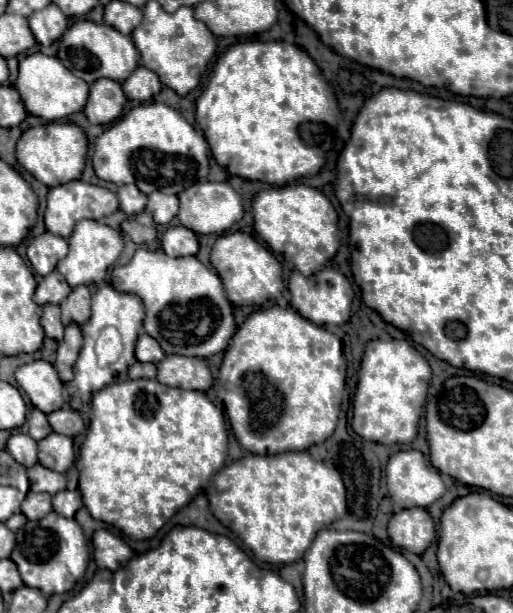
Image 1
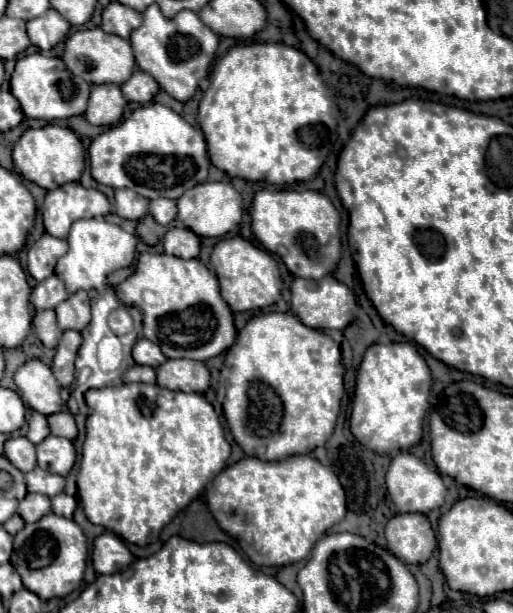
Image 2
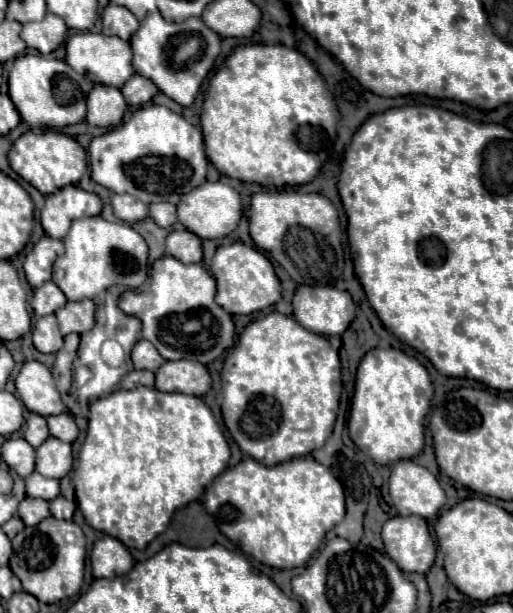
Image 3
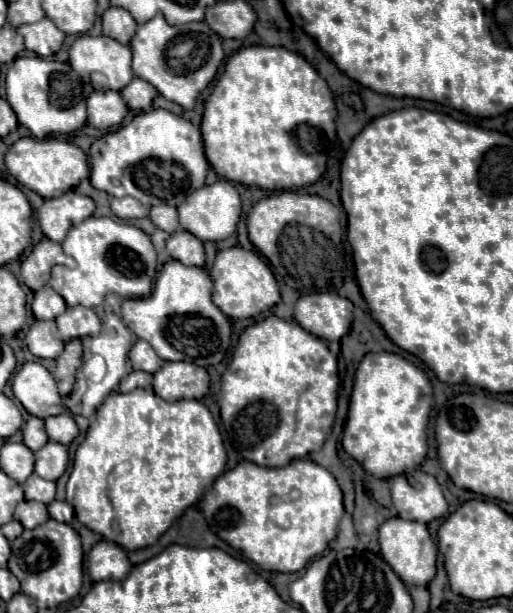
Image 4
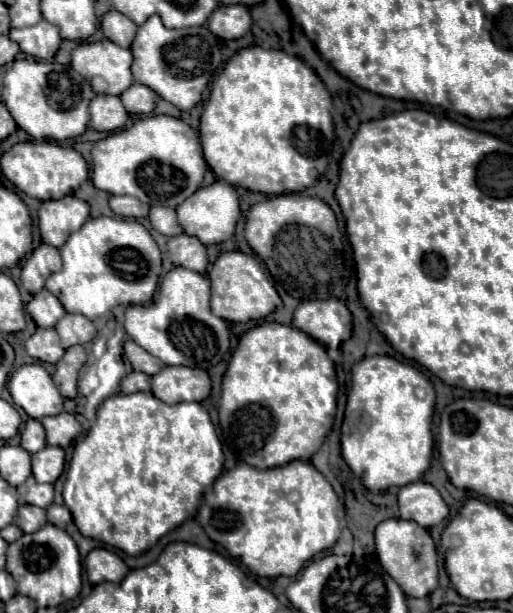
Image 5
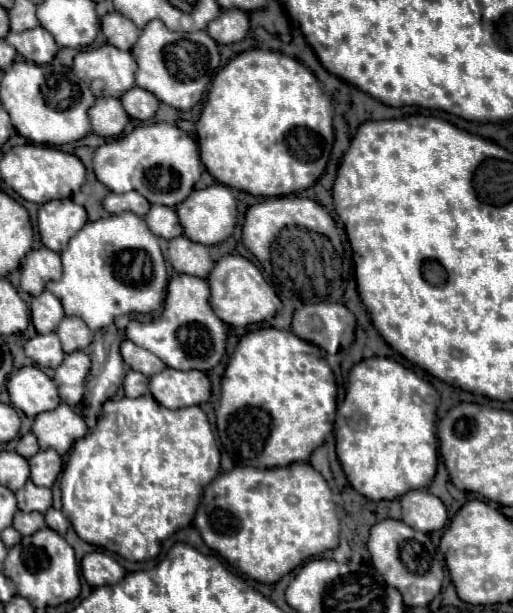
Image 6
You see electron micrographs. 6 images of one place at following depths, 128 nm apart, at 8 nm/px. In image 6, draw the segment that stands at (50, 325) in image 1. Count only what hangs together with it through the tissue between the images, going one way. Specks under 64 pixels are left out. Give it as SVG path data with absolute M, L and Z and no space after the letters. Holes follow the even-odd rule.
M54 332L44 336L38 334L26 342L26 356L30 356L38 366L58 368L64 360L64 350Z

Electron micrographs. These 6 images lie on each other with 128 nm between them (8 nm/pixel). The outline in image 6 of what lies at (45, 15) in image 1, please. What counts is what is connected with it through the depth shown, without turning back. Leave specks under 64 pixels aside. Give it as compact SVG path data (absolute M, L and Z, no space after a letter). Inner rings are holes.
M42 26L24 30L24 32L10 32L6 36L6 42L14 46L16 52L22 54L26 60L36 64L50 64L54 54L58 52L58 46L52 40L52 34Z

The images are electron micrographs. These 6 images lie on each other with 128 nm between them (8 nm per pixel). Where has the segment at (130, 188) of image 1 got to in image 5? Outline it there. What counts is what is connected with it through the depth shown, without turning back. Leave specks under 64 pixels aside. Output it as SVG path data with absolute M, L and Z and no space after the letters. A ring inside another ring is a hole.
M110 196L110 208L114 214L124 218L144 218L150 210L148 204L136 200L134 196Z

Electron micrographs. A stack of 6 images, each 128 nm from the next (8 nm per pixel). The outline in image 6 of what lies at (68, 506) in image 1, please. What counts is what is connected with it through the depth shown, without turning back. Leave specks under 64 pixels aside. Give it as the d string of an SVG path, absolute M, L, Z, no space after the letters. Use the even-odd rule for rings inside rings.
M48 508L48 512L44 514L44 518L46 518L46 526L48 526L48 528L52 528L54 532L60 532L60 536L66 534L70 522L68 522L68 518L64 516L64 512L60 512L60 510L56 510L56 508Z

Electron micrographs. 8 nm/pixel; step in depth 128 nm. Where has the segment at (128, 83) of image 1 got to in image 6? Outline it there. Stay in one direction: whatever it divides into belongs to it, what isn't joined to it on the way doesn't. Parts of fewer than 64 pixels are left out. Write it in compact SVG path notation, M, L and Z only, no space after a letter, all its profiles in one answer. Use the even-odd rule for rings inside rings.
M134 86L128 92L124 92L122 104L124 104L124 110L128 112L130 118L146 122L146 120L154 118L160 102L158 102L158 98L152 92Z

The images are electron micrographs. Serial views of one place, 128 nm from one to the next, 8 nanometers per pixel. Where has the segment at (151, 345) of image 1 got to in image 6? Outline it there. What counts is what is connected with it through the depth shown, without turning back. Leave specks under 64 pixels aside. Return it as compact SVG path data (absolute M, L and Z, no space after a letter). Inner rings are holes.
M132 340L122 342L122 358L132 370L142 372L144 376L154 376L156 372L162 372L166 368L166 364L158 356L136 346Z

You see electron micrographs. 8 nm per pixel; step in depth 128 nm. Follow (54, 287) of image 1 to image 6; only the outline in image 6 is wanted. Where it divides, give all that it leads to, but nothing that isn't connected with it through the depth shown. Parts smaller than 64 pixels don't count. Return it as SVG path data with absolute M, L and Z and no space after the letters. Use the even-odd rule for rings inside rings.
M44 290L40 296L32 298L30 310L32 310L32 324L38 330L38 334L54 332L56 324L64 316L60 300L52 292L48 292L48 290Z

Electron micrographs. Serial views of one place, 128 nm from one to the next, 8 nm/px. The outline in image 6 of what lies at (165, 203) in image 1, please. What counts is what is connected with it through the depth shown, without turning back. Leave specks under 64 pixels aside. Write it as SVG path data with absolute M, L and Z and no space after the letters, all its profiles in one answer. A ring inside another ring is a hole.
M152 206L150 212L144 216L144 220L146 220L150 232L156 234L156 236L160 236L160 238L172 240L172 238L176 238L176 236L182 234L178 216L168 206Z

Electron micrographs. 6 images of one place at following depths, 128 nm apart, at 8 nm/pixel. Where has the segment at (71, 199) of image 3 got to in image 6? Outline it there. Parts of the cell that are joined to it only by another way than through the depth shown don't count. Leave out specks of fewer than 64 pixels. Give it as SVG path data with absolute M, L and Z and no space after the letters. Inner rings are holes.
M50 200L38 210L38 232L42 244L54 252L62 252L68 246L68 240L86 222L86 210L72 200Z

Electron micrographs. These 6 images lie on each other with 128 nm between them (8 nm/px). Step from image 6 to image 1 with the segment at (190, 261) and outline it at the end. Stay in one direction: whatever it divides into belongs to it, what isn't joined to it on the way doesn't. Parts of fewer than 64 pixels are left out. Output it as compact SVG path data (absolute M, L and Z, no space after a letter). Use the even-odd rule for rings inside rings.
M184 226L168 228L162 236L162 250L168 256L194 256L198 252L198 238Z

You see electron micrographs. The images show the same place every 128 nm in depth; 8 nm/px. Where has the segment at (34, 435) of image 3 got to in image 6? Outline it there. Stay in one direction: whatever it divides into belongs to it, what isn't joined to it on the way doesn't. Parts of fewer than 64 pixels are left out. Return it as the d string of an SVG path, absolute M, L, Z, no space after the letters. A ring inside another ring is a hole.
M28 432L26 436L22 436L20 442L18 442L18 448L16 448L16 452L18 452L20 456L24 456L24 458L34 456L38 450L40 450L40 448L38 448L36 436L32 436L32 432Z

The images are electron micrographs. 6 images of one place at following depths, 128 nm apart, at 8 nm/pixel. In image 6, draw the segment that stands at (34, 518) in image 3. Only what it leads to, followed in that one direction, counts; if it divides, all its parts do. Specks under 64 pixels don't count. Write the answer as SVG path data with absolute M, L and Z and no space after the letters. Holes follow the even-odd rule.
M16 512L14 524L12 524L22 536L30 536L32 532L38 532L40 528L46 528L44 516L40 512Z

